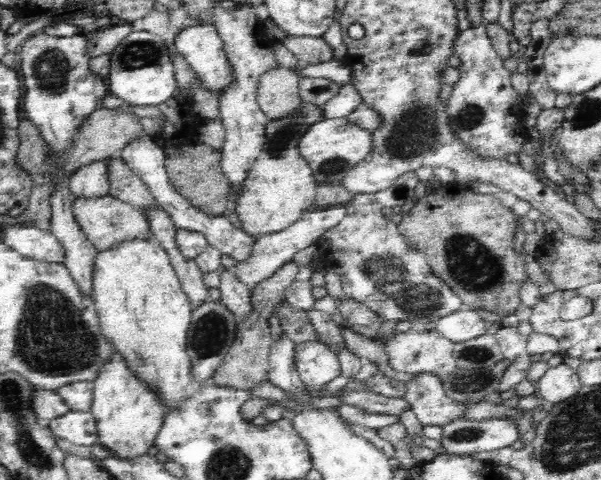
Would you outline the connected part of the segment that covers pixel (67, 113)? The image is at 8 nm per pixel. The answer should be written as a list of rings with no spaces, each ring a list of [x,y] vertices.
[[[39,31],[26,38],[17,51],[20,53],[20,69],[24,76],[26,92],[24,95],[24,111],[26,118],[38,124],[47,147],[64,148],[77,125],[90,115],[92,111],[104,107],[102,99],[108,95],[106,81],[97,78],[90,71],[89,57],[86,55],[85,45],[87,36],[72,35],[72,37],[58,37]]]

